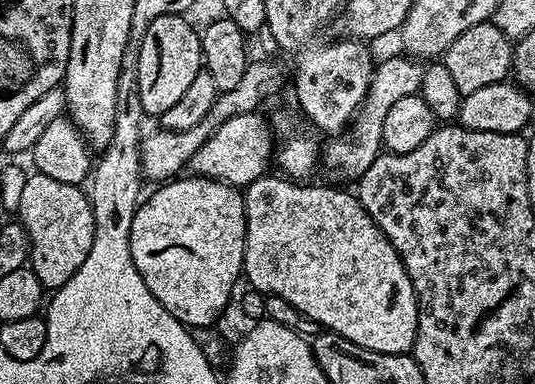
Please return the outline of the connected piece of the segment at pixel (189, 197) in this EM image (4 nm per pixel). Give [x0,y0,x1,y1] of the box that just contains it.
[130,175,246,329]

